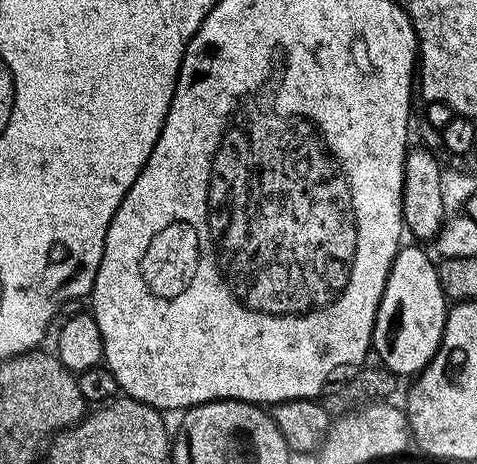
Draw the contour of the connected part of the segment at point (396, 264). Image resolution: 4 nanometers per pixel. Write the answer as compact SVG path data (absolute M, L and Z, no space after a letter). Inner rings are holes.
M402 246L391 265L391 273L375 313L373 330L372 350L381 358L378 359L380 366L398 377L420 375L441 348L441 338L445 332L447 300L437 276L438 264L428 250L425 252L421 248L424 246L413 246L417 247Z

